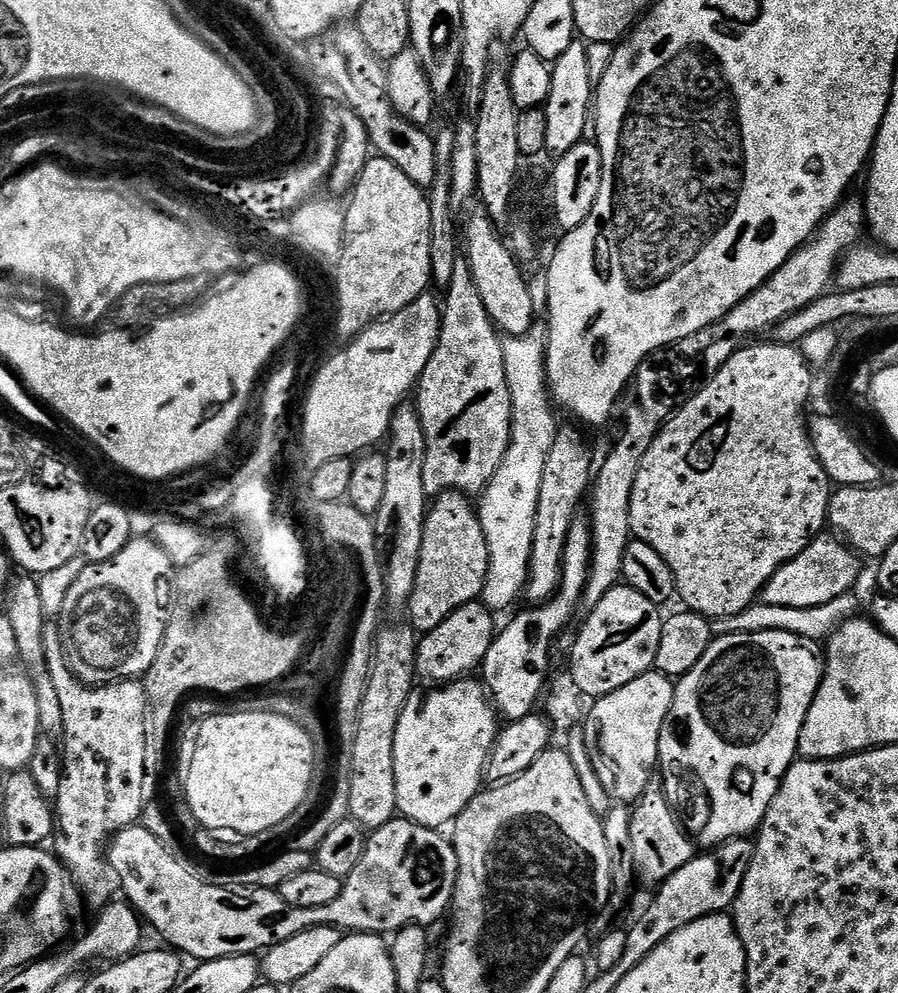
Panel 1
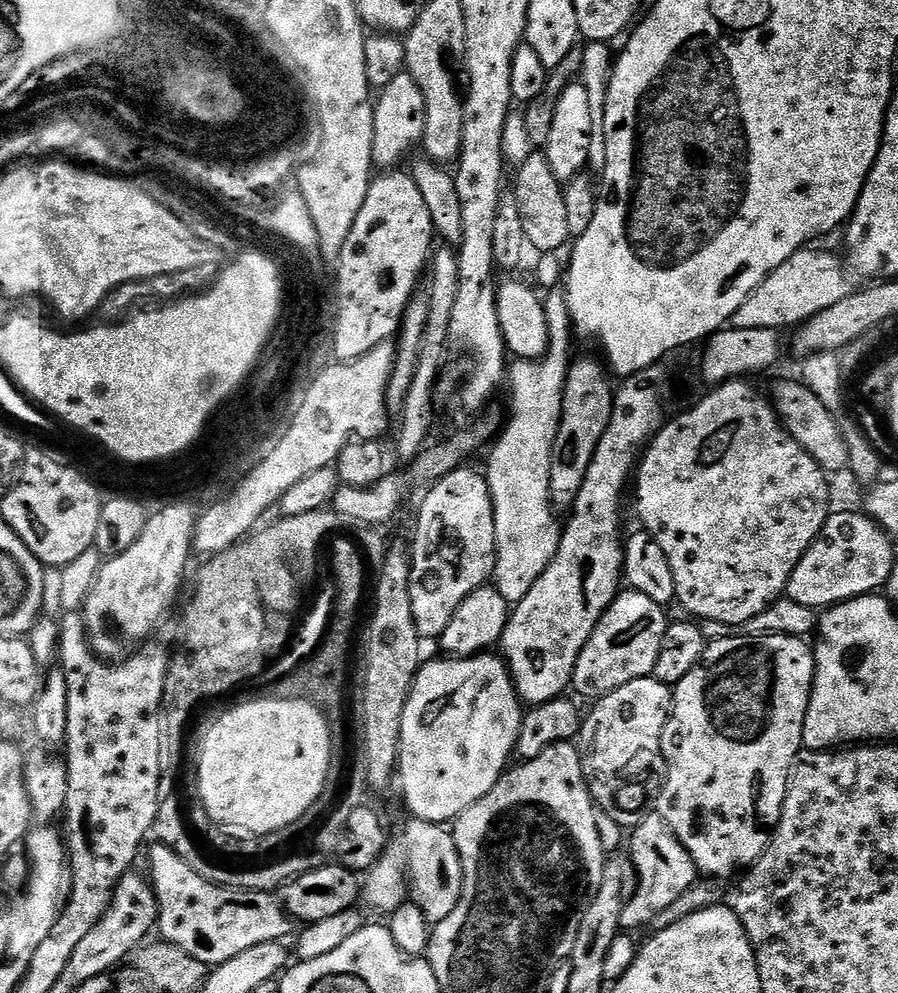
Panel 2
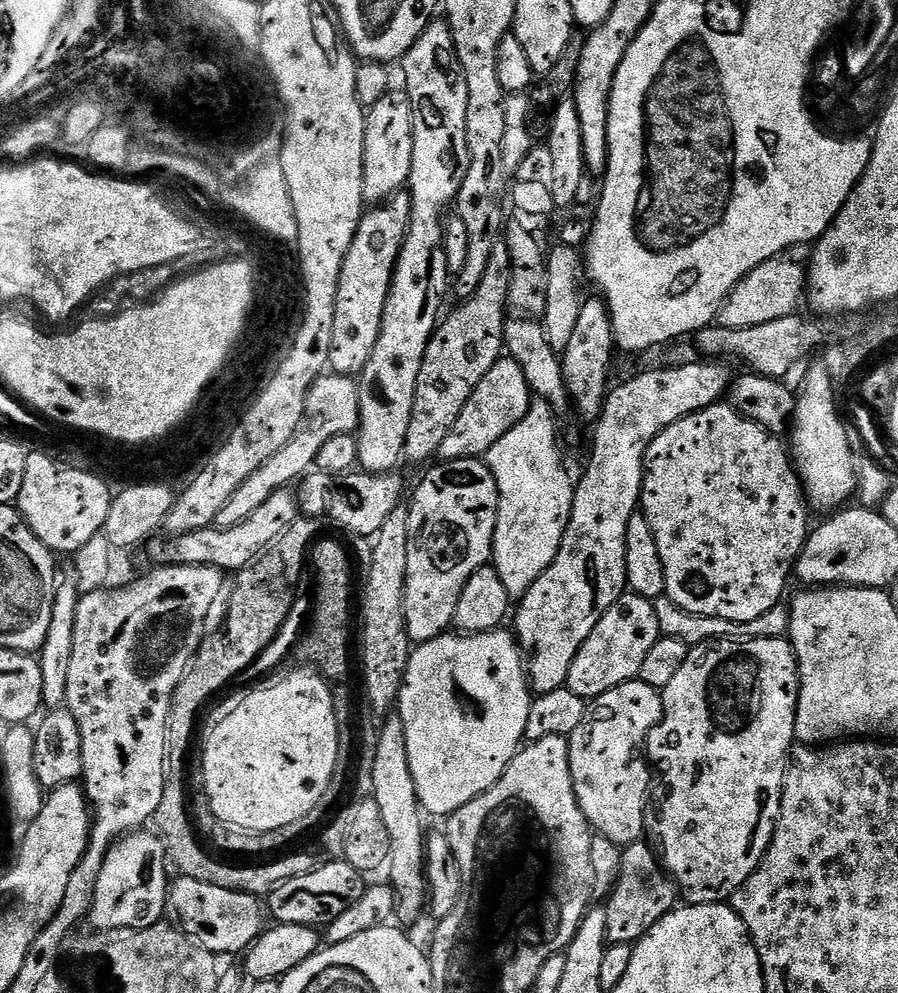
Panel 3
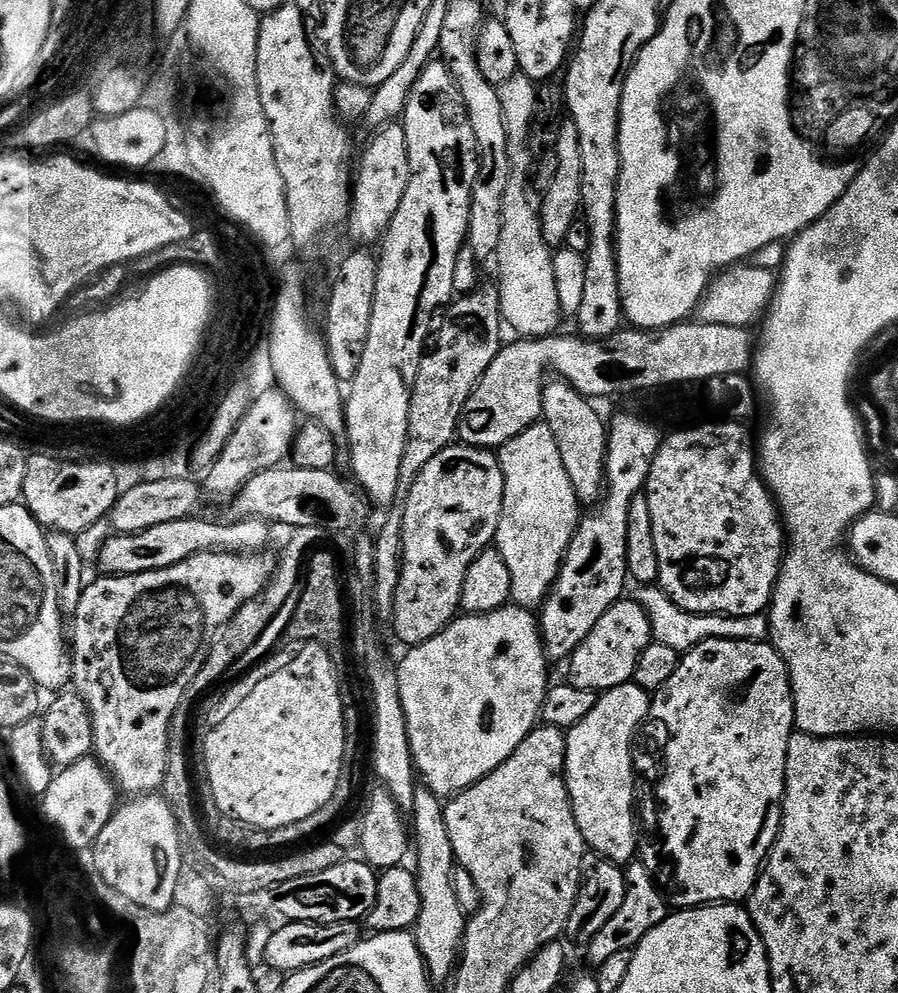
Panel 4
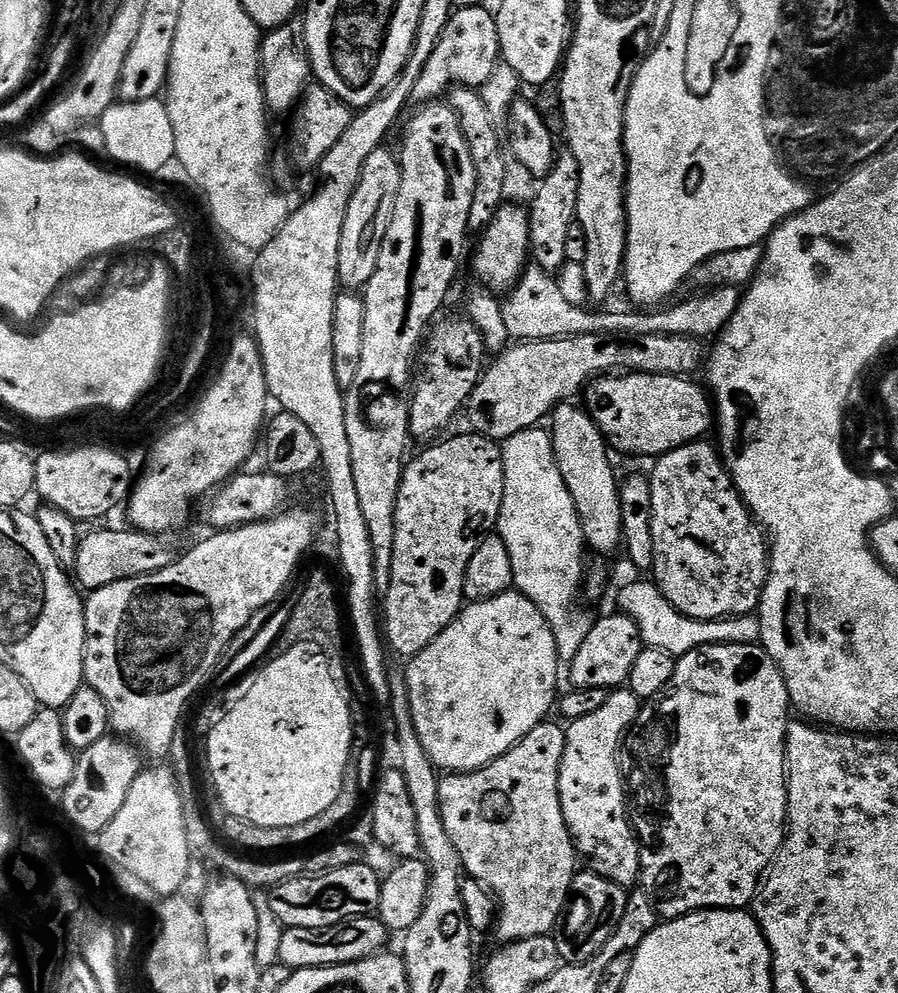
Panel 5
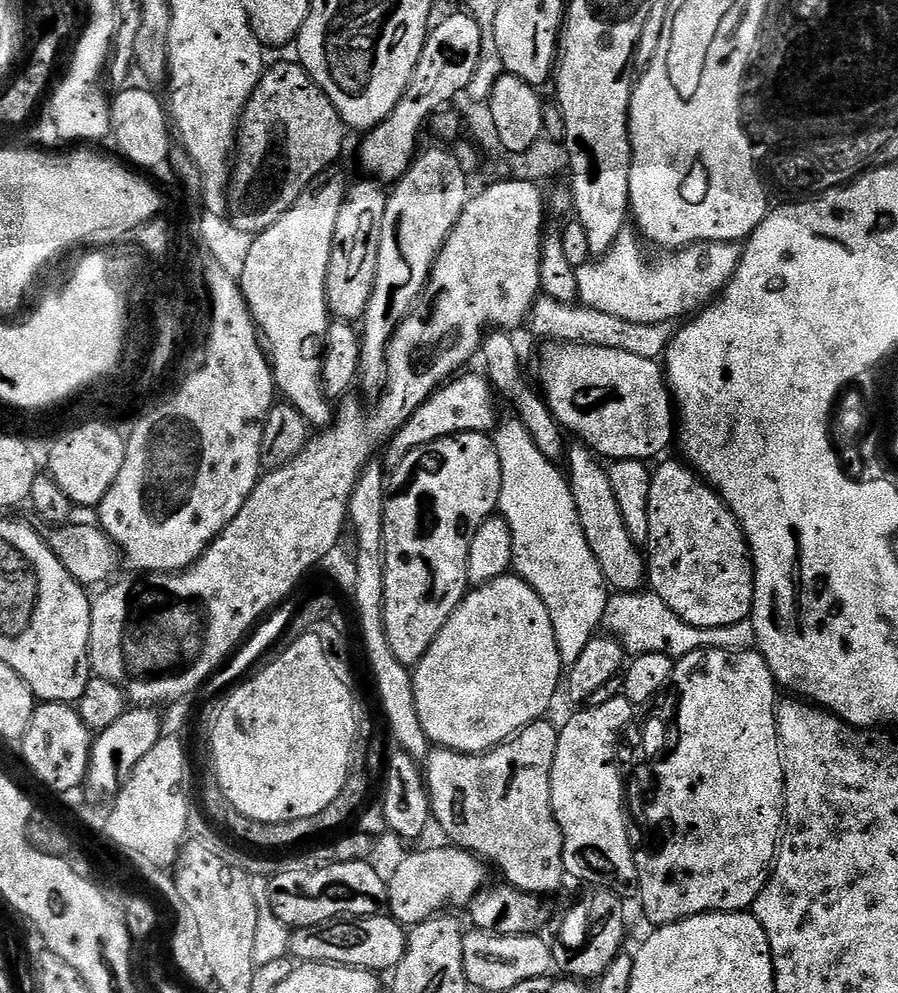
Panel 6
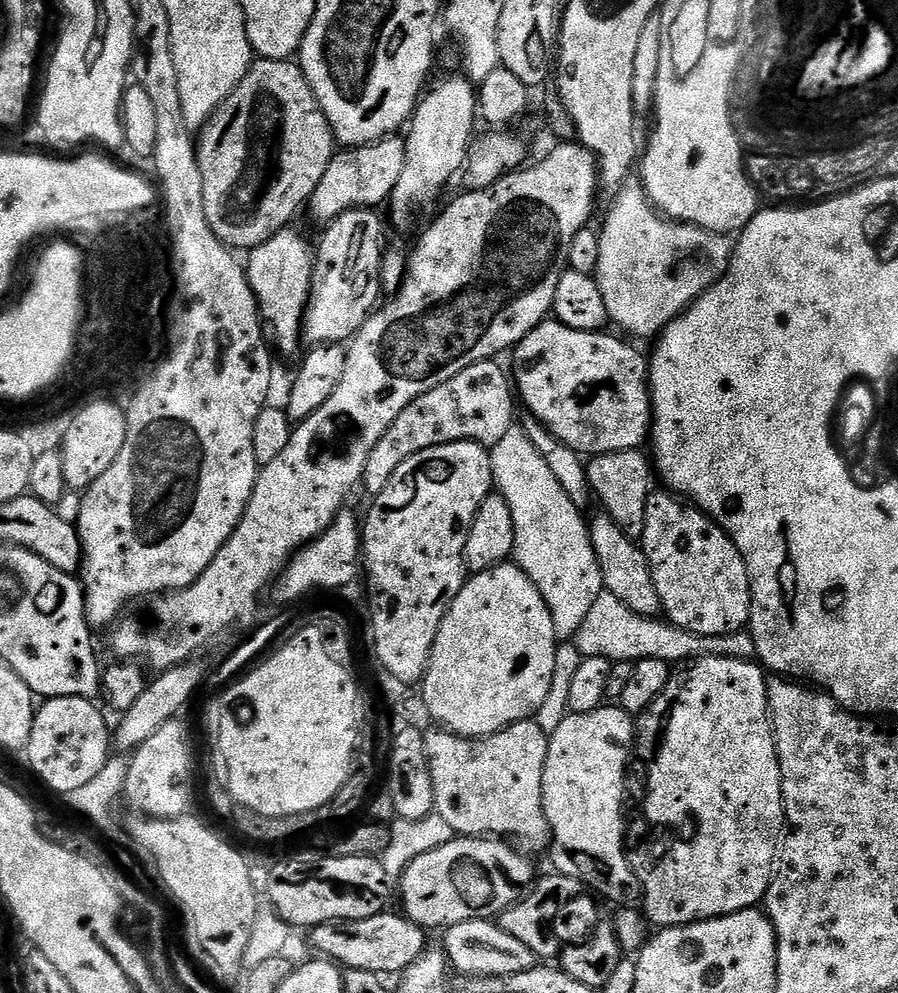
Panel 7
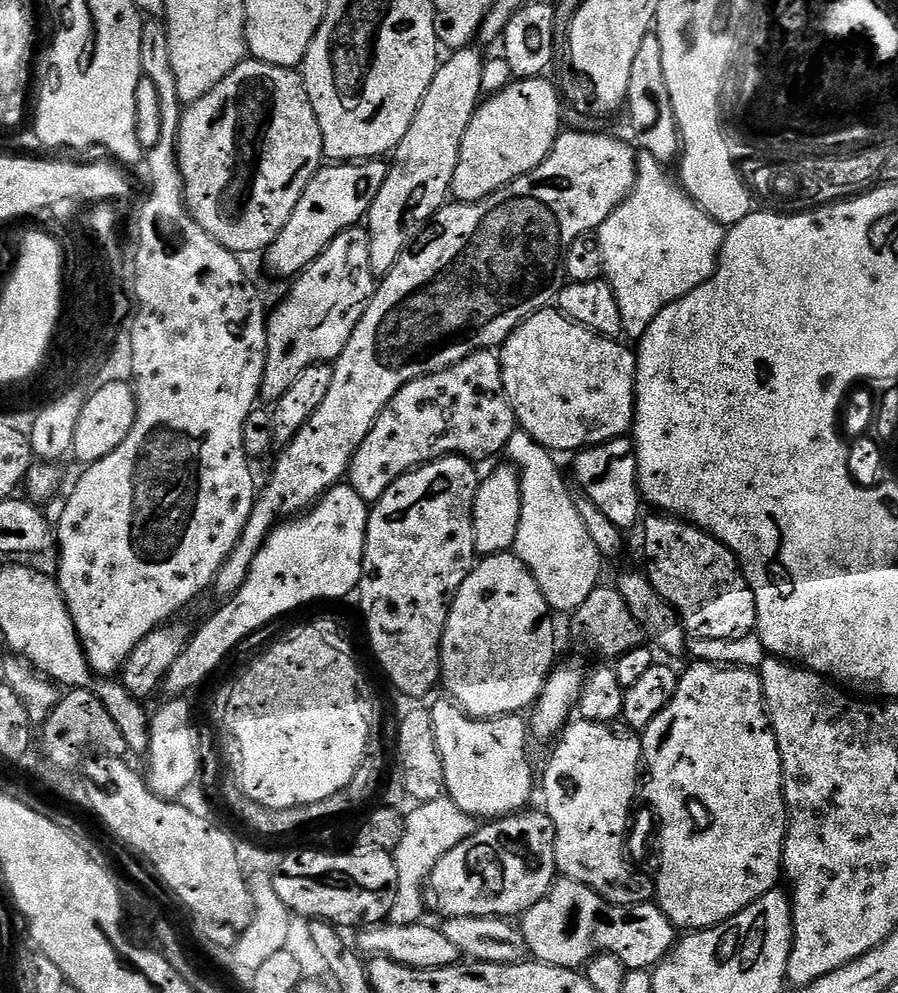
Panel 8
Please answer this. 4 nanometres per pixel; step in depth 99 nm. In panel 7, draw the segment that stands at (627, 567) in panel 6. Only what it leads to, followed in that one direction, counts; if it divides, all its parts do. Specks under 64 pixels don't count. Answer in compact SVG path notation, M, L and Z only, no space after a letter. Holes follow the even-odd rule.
M607 514L591 517L588 533L594 546L594 554L598 558L598 566L602 570L602 582L605 589L618 602L630 606L639 616L659 617L662 609L658 598L658 589L654 587L654 578L650 570L650 562L646 558L643 547L633 537L625 534L622 526L614 522L614 518Z

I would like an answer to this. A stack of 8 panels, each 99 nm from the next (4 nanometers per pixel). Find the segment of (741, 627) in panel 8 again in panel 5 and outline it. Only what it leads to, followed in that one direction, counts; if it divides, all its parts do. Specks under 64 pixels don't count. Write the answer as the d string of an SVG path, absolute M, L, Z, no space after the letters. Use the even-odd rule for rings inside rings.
M701 438L694 444L687 444L676 448L672 452L659 457L655 461L656 469L650 472L652 481L652 533L654 534L654 562L651 575L654 577L656 587L662 590L662 594L682 614L686 614L695 620L723 620L733 616L747 616L755 613L760 607L760 599L764 593L764 587L768 581L768 542L766 533L752 516L752 511L744 504L740 497L740 491L736 483L732 481L732 475L720 459L720 453L715 443L707 444L707 439Z

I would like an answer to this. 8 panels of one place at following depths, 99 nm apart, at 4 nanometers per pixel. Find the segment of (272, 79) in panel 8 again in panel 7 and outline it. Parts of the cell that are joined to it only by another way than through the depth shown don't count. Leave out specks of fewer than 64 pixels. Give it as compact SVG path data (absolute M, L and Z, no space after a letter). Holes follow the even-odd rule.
M257 59L252 65L252 69L242 78L240 85L222 102L220 109L209 118L208 123L199 129L198 139L196 141L196 157L198 166L202 170L202 192L204 194L204 209L206 218L214 230L214 234L223 244L227 244L233 250L251 250L257 248L260 244L266 243L271 236L277 232L283 232L289 227L288 224L300 212L300 207L307 205L312 199L314 190L318 182L322 182L322 174L326 174L326 166L330 166L332 157L336 155L338 145L336 138L332 134L332 127L326 118L326 114L321 110L318 98L310 86L310 82L304 76L299 63L287 60L261 60Z

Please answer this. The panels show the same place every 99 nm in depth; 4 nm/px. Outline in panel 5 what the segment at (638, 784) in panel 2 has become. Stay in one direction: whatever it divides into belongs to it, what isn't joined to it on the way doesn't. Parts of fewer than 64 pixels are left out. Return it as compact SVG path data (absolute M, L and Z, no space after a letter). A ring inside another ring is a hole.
M616 690L613 691L606 698L606 702L602 703L602 706L598 708L592 714L586 714L585 717L580 717L577 720L571 721L567 725L564 737L566 738L566 750L562 754L562 766L560 767L560 781L558 782L558 790L560 791L560 801L562 802L562 814L566 818L566 826L570 830L572 835L572 840L576 844L577 853L581 857L584 856L588 859L587 867L591 871L602 874L606 878L610 878L614 882L621 884L623 888L631 889L633 887L632 883L636 879L639 881L642 876L642 868L640 872L640 848L636 845L636 836L632 833L632 824L628 819L630 819L630 813L628 810L628 805L626 803L626 788L624 792L624 776L620 773L620 739L628 732L628 727L635 725L637 723L640 709L642 707L642 701L630 691L627 690Z

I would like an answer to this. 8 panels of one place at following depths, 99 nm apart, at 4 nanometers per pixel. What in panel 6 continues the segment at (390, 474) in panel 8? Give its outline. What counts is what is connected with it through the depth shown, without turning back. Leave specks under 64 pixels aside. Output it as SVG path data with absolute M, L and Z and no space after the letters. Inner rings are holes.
M460 374L441 384L435 392L429 396L426 402L422 402L422 406L418 406L418 410L414 410L414 414L410 414L410 418L406 423L392 435L392 439L388 441L383 449L382 464L385 469L391 470L398 467L402 462L402 458L406 458L406 454L410 454L410 450L418 450L418 446L426 446L435 440L441 440L447 436L457 436L459 432L483 432L491 433L497 427L496 420L496 400L498 401L498 392L487 375L480 376L464 376L468 374Z

